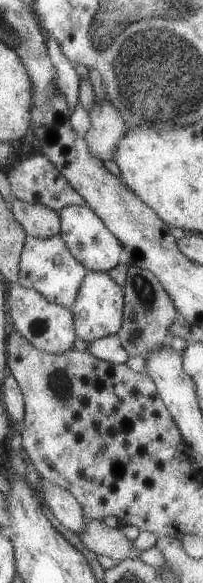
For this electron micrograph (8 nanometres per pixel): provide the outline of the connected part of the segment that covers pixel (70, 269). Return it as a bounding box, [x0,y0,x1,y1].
[16,234,88,310]

